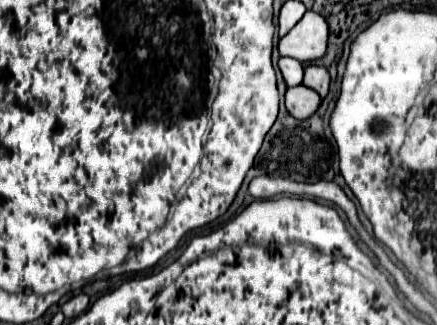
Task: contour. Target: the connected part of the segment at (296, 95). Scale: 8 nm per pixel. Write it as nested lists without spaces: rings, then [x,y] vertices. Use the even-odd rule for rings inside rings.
[[[292,86],[286,90],[286,108],[288,112],[298,118],[304,120],[306,116],[312,116],[312,112],[320,106],[320,96],[316,92],[312,92],[306,86]]]

